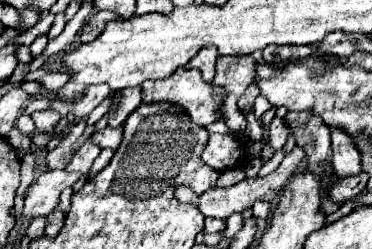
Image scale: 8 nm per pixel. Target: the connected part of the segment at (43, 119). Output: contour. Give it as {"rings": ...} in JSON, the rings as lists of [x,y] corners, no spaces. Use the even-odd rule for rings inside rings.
{"rings":[[[52,109],[36,111],[36,113],[32,113],[32,117],[36,121],[36,131],[44,131],[44,133],[52,133],[60,121],[60,113],[56,113]]]}

